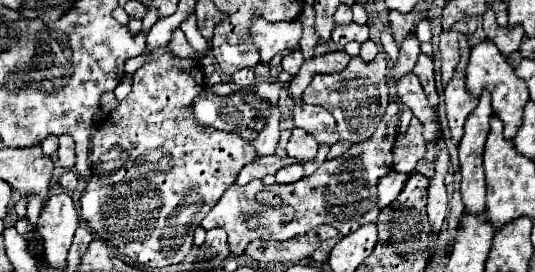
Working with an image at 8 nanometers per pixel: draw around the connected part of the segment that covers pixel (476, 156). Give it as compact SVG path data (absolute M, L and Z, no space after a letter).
M484 91L480 97L478 107L472 111L468 117L468 123L464 127L464 137L460 141L460 175L462 175L462 201L464 201L464 211L468 215L480 215L486 207L486 183L484 183L484 167L482 167L482 153L484 153L484 143L490 133L490 117L492 117L492 107L490 107L490 95Z

